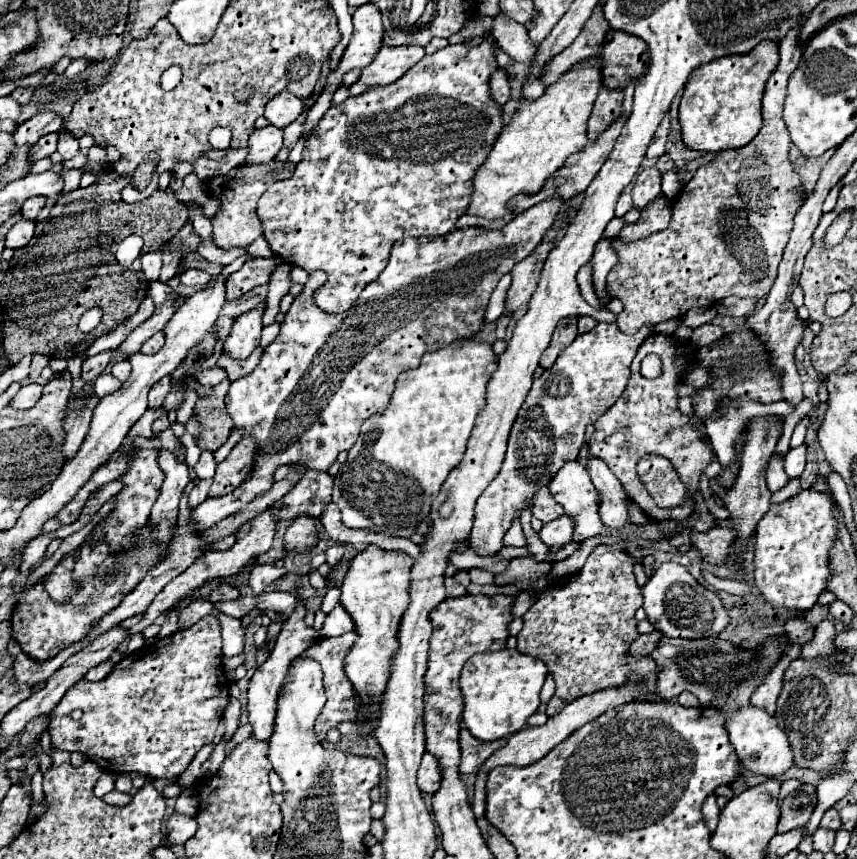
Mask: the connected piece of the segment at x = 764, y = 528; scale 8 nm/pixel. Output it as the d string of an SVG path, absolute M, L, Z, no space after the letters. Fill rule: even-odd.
M804 490L782 504L772 504L768 514L758 522L756 528L756 558L754 558L754 580L758 592L772 606L782 606L788 610L808 612L818 596L826 590L826 580L830 576L828 552L836 540L836 518L832 518L832 500L828 494L820 494L816 490Z

